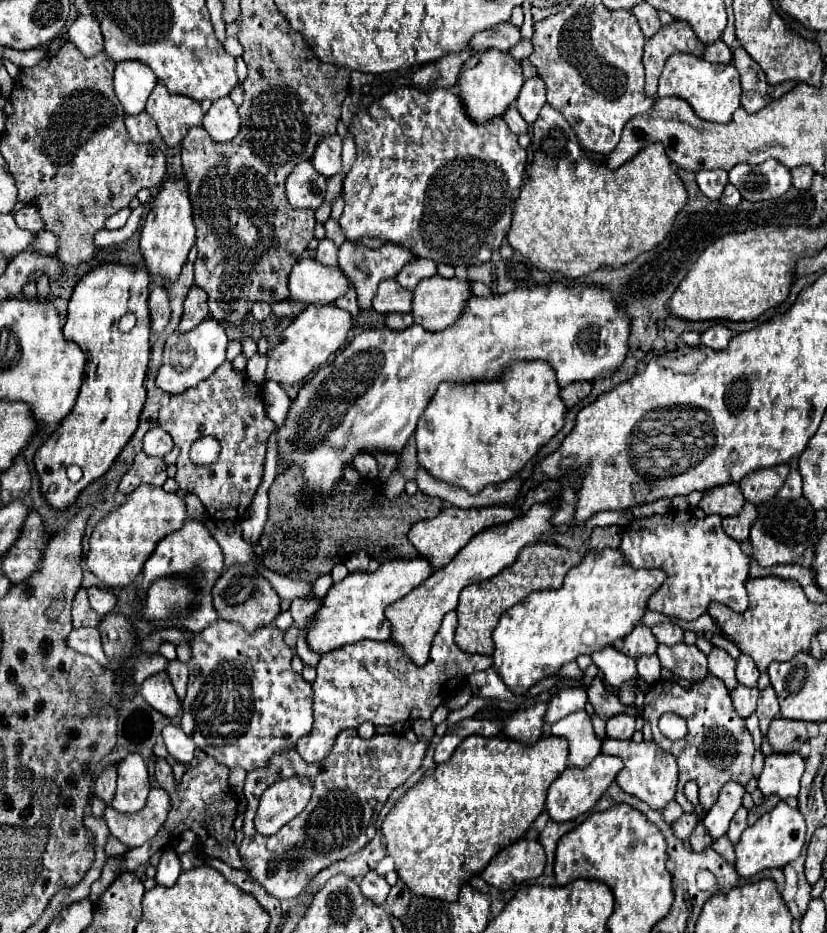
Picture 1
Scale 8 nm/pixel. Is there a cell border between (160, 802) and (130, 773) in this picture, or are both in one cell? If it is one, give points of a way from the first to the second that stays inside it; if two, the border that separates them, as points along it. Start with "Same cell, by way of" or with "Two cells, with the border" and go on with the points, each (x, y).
Two cells, with the border (110, 807), (116, 809), (117, 812), (123, 813), (125, 815), (139, 813), (146, 806), (147, 798), (152, 788)

